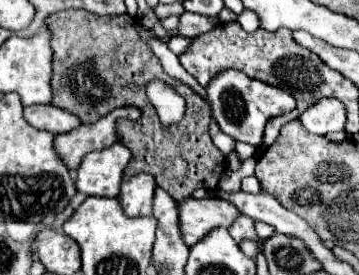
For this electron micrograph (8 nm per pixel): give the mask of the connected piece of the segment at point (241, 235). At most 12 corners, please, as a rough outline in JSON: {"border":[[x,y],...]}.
{"border":[[239,215],[237,223],[229,227],[231,237],[261,241],[255,233],[253,219]]}

